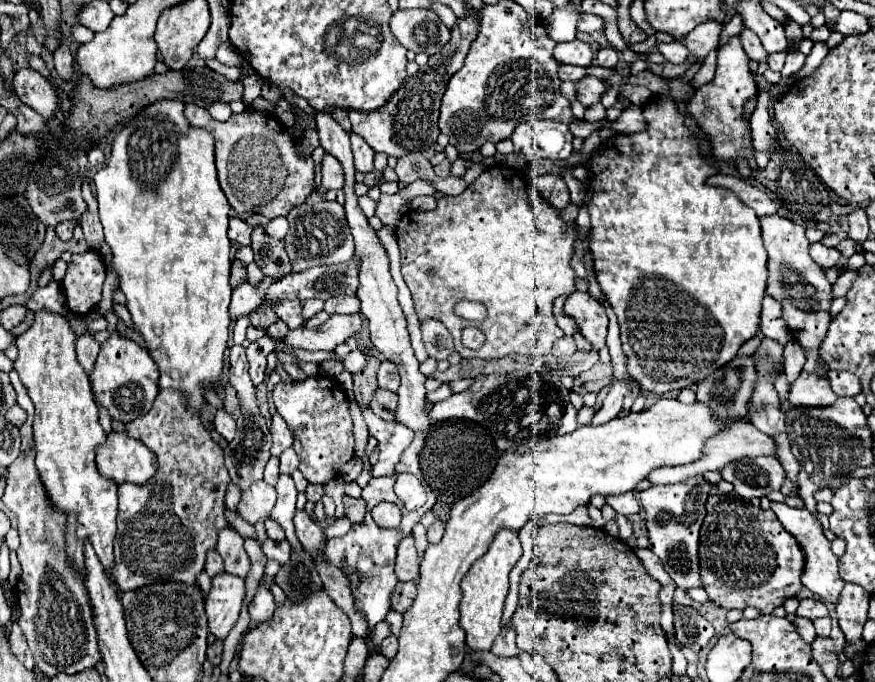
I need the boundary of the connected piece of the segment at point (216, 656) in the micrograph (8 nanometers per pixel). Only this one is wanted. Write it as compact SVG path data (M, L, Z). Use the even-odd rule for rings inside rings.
M217 639L213 645L207 647L207 659L209 659L213 665L219 665L219 663L221 663L221 655L223 655L223 641Z

